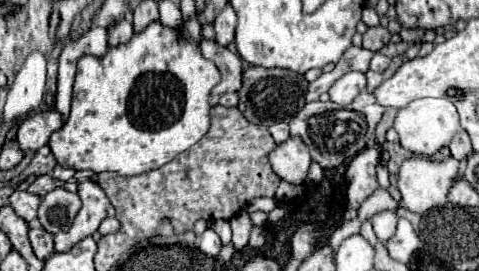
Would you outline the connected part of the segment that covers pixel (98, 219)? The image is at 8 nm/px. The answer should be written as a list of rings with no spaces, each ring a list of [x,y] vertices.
[[[93,180],[77,182],[77,186],[79,186],[79,198],[81,198],[83,206],[81,206],[79,214],[75,216],[73,224],[65,232],[55,234],[55,252],[67,252],[67,250],[71,250],[71,246],[79,244],[83,238],[93,236],[93,232],[97,232],[99,224],[107,218],[109,198],[101,190],[101,186]]]

